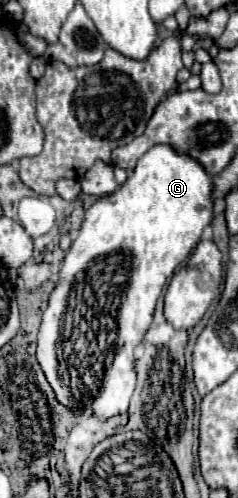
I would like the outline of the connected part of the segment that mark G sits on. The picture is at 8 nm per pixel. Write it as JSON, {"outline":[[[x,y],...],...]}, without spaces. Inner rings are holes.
{"outline":[[[154,145],[150,151],[146,151],[140,159],[138,159],[138,165],[136,169],[128,175],[126,183],[120,185],[112,195],[106,195],[106,197],[100,197],[88,211],[86,211],[86,217],[84,217],[84,223],[80,227],[80,233],[78,237],[74,239],[68,255],[64,257],[64,265],[62,265],[62,271],[60,271],[60,277],[62,281],[56,285],[56,289],[52,291],[50,295],[50,301],[48,301],[48,307],[44,311],[44,317],[42,317],[42,327],[40,327],[40,333],[38,333],[38,363],[48,379],[48,383],[52,385],[54,393],[56,393],[56,399],[68,407],[68,399],[72,399],[72,407],[74,411],[82,411],[84,407],[92,407],[94,415],[98,415],[100,419],[108,419],[112,415],[118,415],[122,411],[128,409],[128,403],[130,403],[130,397],[132,397],[132,391],[134,391],[134,385],[136,385],[136,373],[134,373],[134,347],[142,343],[144,339],[144,333],[148,331],[148,327],[152,325],[152,315],[154,315],[154,307],[156,307],[156,301],[158,297],[162,295],[166,283],[170,281],[170,277],[174,275],[174,271],[190,257],[190,253],[194,251],[194,247],[198,245],[200,237],[202,237],[202,231],[212,223],[214,219],[214,199],[212,199],[212,191],[214,191],[214,181],[212,181],[212,175],[204,169],[202,163],[198,163],[196,159],[192,159],[190,155],[184,155],[184,153],[176,153],[172,149],[172,145]]]}

